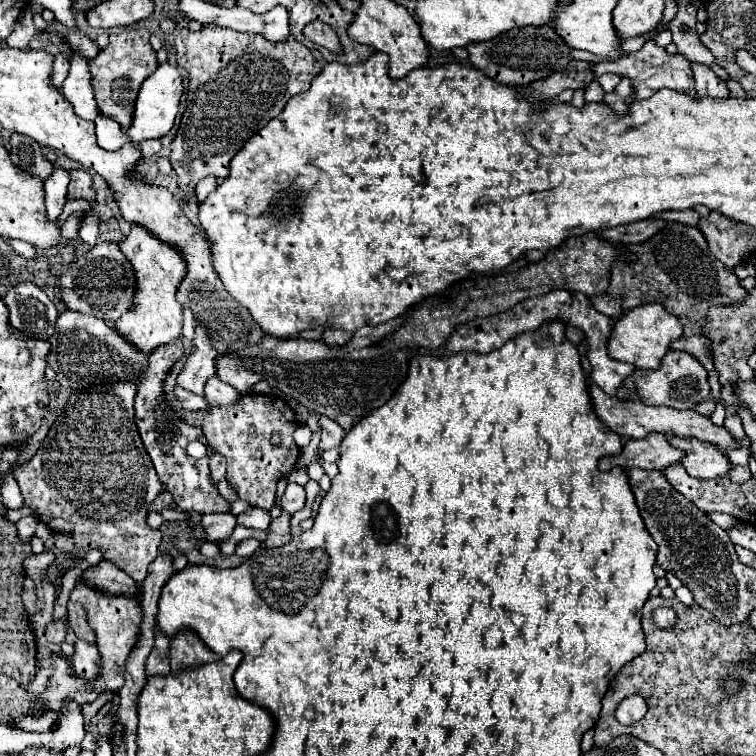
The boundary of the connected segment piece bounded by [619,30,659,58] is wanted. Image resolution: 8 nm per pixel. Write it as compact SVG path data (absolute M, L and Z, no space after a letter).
M653 30L653 32L647 32L645 36L641 36L641 38L629 38L629 40L623 40L623 46L621 46L621 54L619 54L619 58L621 56L625 56L625 54L631 54L631 52L635 52L635 50L639 50L651 36L655 36L659 30Z

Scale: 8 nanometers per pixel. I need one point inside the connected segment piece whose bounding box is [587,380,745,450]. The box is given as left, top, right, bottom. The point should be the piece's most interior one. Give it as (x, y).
(632, 419)

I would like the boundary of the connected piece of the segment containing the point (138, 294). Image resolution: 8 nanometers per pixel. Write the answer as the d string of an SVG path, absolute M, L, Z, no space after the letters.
M131 226L129 236L119 246L135 270L135 296L131 308L119 320L115 320L113 328L129 344L143 352L151 352L159 344L173 342L181 334L183 312L175 302L175 290L185 276L185 260L175 248L153 238L145 228L139 226Z

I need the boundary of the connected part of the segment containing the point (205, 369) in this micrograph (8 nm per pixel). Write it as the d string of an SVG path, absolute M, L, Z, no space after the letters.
M199 324L195 328L195 352L187 356L185 368L179 374L179 386L197 394L203 394L205 382L215 376L215 348L207 336L207 330Z

